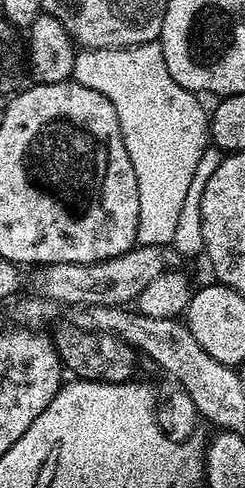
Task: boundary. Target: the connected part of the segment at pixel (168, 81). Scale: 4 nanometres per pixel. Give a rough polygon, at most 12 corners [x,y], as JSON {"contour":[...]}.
{"contour":[[159,43],[77,51],[138,178],[137,245],[172,244],[209,109]]}

